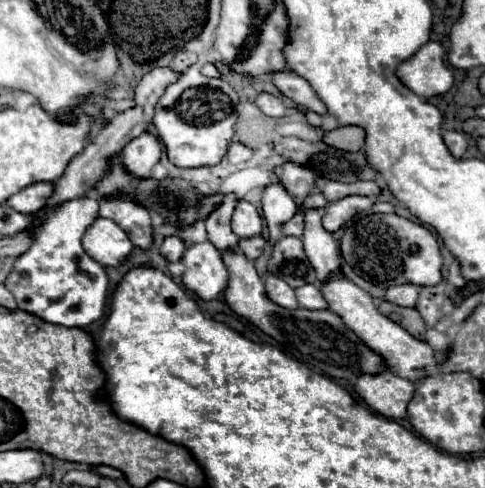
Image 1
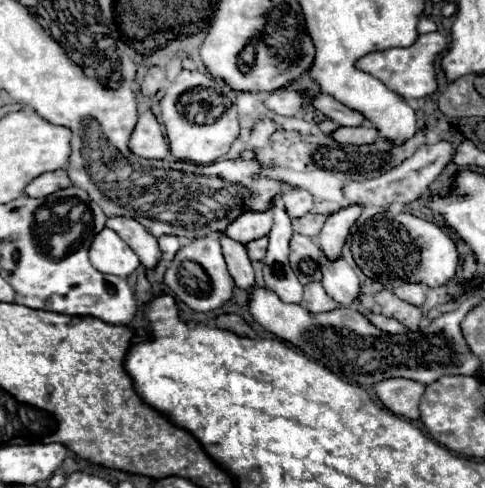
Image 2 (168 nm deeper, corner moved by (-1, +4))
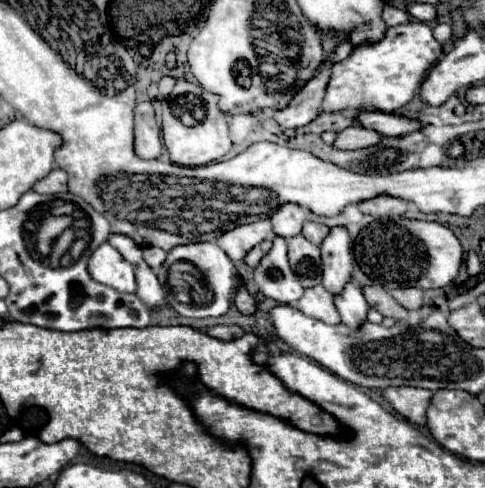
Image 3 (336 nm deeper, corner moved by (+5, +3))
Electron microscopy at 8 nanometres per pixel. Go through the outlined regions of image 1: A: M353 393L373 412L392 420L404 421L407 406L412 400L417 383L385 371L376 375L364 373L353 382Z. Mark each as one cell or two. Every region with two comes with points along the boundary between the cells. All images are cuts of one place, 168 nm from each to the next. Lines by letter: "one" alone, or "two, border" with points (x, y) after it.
A: one

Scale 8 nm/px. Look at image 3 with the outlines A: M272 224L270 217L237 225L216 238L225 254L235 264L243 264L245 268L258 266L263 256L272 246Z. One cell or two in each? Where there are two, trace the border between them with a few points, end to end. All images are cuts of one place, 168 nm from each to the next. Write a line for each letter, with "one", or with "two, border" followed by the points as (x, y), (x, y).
A: two, border (270, 238), (265, 238), (257, 243), (244, 256), (242, 263)

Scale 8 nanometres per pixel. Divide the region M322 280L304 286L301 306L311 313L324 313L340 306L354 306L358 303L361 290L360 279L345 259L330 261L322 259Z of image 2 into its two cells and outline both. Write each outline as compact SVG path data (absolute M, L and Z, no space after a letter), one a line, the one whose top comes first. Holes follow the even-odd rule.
M330 258L322 259L322 280L320 283L325 288L329 297L340 306L354 306L358 303L361 290L360 279L352 267L345 263L345 259L330 261Z
M320 282L308 283L304 286L304 295L301 306L311 313L324 313L340 307L332 297L327 295L325 288Z

